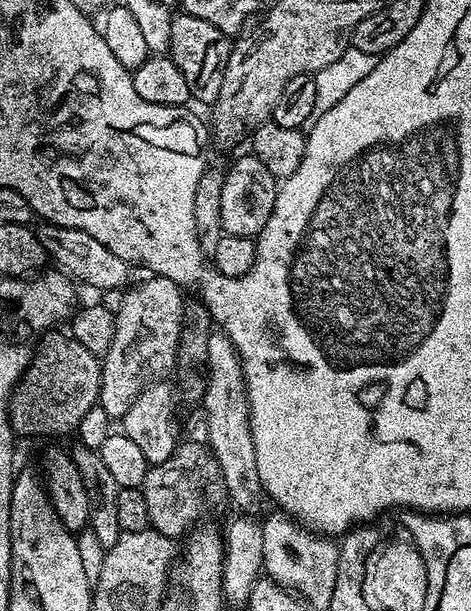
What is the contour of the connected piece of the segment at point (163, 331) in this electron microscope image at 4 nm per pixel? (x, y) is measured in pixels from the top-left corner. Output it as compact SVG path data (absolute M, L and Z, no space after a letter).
M148 275L141 285L134 285L125 292L122 305L115 314L114 343L110 343L110 351L103 354L100 367L98 405L111 419L123 419L134 399L138 399L146 387L165 380L176 367L185 294L176 282L155 275Z

